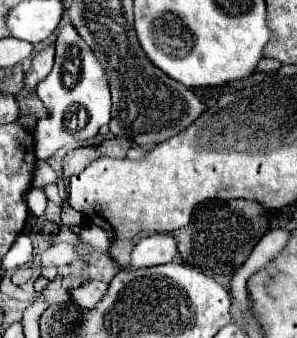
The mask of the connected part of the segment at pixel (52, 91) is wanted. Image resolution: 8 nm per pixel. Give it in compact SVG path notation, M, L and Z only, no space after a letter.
M70 23L58 29L54 69L38 83L36 93L48 109L48 117L40 119L34 129L36 157L42 161L50 159L64 145L94 137L98 129L110 121L110 85L106 71L98 63L94 51Z

